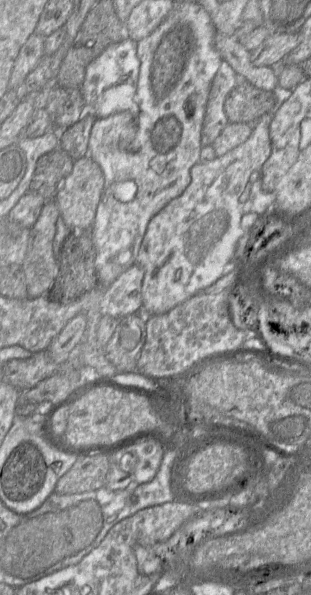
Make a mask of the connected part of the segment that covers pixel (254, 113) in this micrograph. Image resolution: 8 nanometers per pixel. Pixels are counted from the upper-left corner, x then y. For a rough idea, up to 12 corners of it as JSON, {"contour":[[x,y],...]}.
{"contour":[[245,80],[228,94],[230,123],[254,124],[276,109],[273,92]]}

